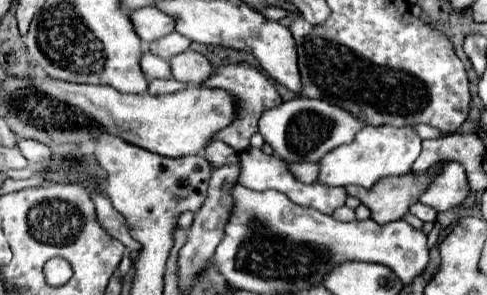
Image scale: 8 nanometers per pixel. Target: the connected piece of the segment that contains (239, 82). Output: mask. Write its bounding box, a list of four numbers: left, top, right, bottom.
[203,61,281,153]

